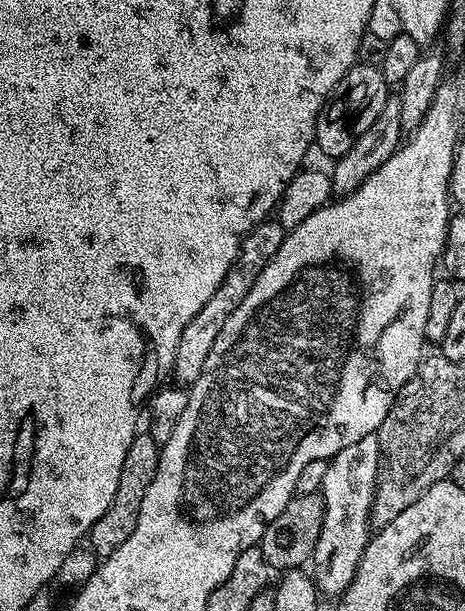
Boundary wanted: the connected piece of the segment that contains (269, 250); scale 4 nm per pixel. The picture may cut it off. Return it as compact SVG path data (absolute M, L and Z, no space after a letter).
M265 220L259 222L241 240L240 251L230 272L226 272L226 280L222 280L222 284L218 284L214 296L210 296L210 300L206 300L202 312L198 312L198 316L194 316L194 320L190 320L190 324L186 324L186 328L182 328L182 336L178 340L176 357L172 360L171 368L171 373L176 374L175 381L177 383L191 384L198 380L198 376L202 376L202 368L206 368L206 356L210 356L210 348L214 348L214 340L218 340L218 332L222 332L222 324L226 324L226 320L230 320L234 308L238 308L238 304L242 304L242 300L248 295L250 288L254 288L254 280L258 280L258 276L262 276L262 268L266 268L266 264L278 252L285 233L279 220Z

